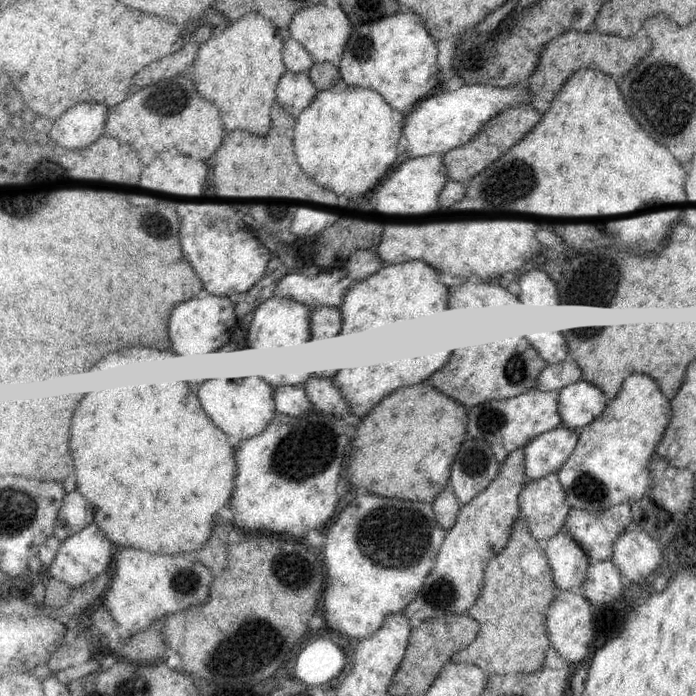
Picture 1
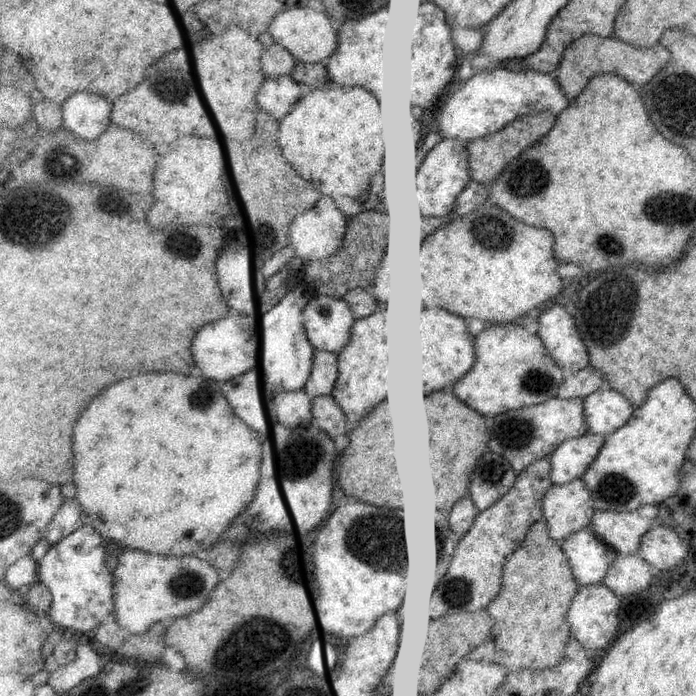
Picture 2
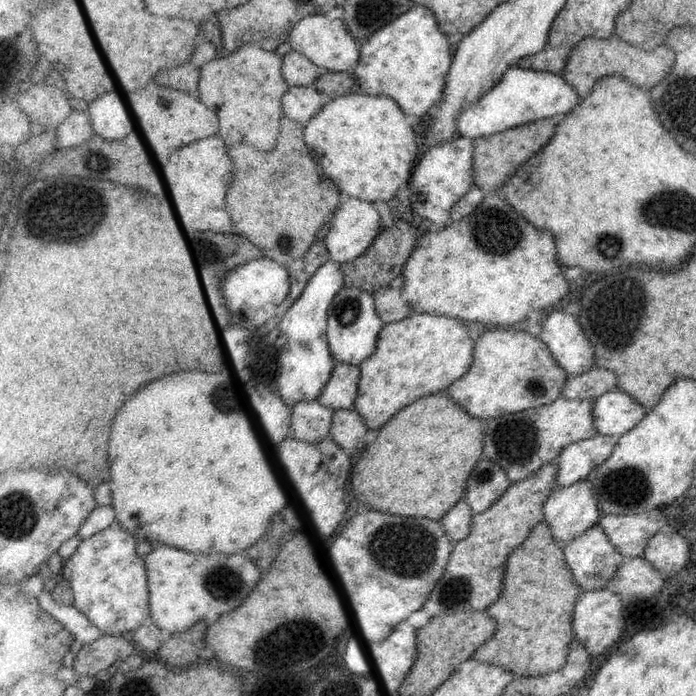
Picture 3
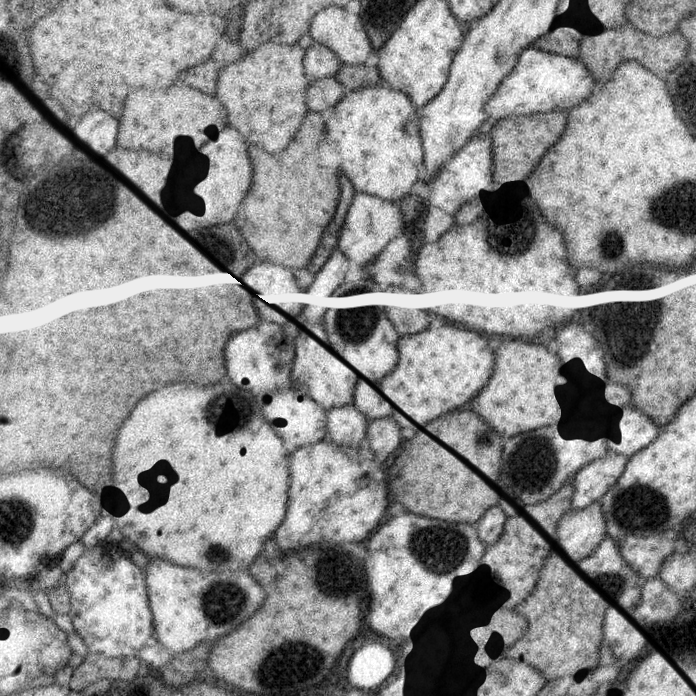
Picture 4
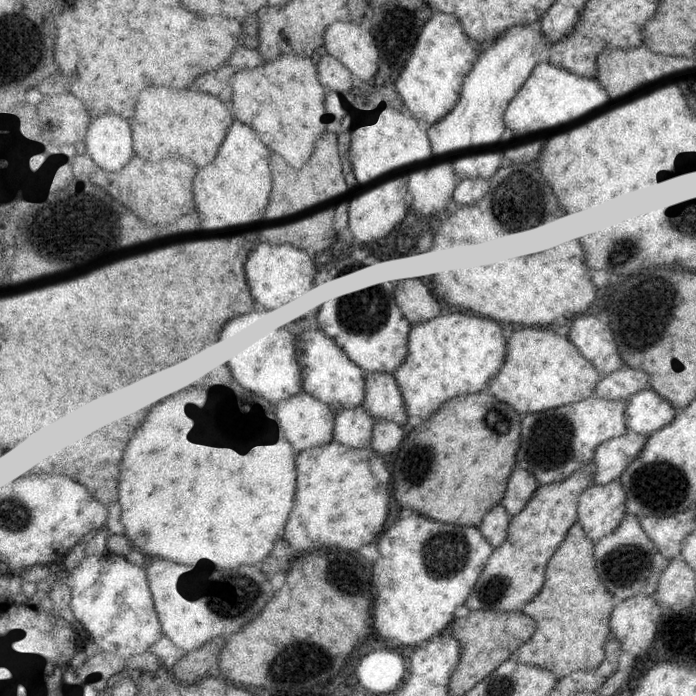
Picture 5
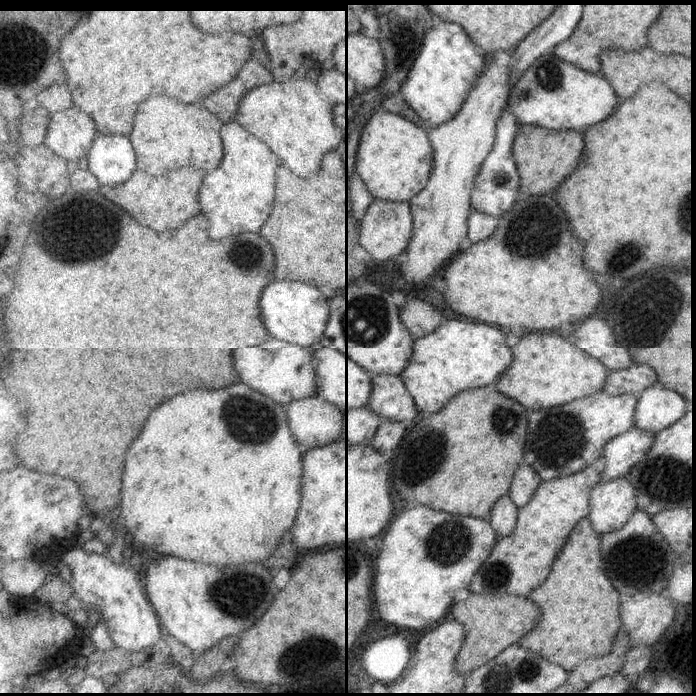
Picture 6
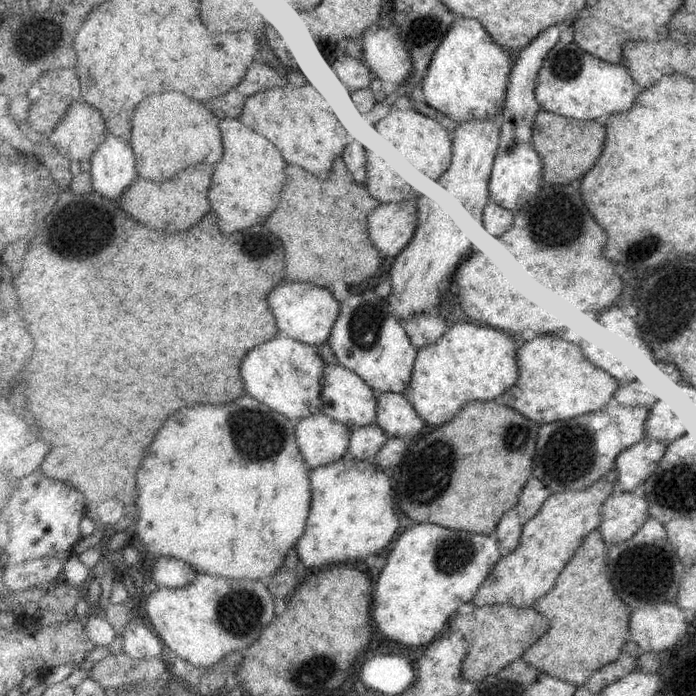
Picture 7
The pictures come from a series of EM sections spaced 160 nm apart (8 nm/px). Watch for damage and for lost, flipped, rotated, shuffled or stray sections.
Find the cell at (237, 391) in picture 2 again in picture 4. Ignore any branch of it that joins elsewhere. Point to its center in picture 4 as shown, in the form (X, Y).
(300, 420)

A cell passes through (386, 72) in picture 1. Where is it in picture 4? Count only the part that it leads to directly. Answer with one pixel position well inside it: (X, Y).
(418, 58)

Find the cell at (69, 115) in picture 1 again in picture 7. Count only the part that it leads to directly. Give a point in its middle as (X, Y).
(114, 166)

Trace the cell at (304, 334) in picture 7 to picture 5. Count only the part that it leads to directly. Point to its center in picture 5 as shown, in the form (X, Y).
(279, 276)

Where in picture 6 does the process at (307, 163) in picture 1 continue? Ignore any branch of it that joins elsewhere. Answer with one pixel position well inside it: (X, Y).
(395, 158)

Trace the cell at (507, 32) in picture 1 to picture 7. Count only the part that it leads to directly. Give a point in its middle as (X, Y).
(634, 4)

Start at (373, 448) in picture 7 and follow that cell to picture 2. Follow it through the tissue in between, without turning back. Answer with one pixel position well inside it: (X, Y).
(295, 408)

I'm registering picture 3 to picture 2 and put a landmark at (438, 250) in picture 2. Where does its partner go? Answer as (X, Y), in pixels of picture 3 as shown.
(425, 250)

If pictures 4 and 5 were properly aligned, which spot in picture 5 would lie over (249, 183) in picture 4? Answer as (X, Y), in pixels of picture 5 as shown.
(257, 189)

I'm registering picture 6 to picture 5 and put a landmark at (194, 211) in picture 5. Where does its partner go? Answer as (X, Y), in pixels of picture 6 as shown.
(188, 213)

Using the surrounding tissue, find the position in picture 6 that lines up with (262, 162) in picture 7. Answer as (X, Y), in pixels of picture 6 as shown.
(265, 166)

